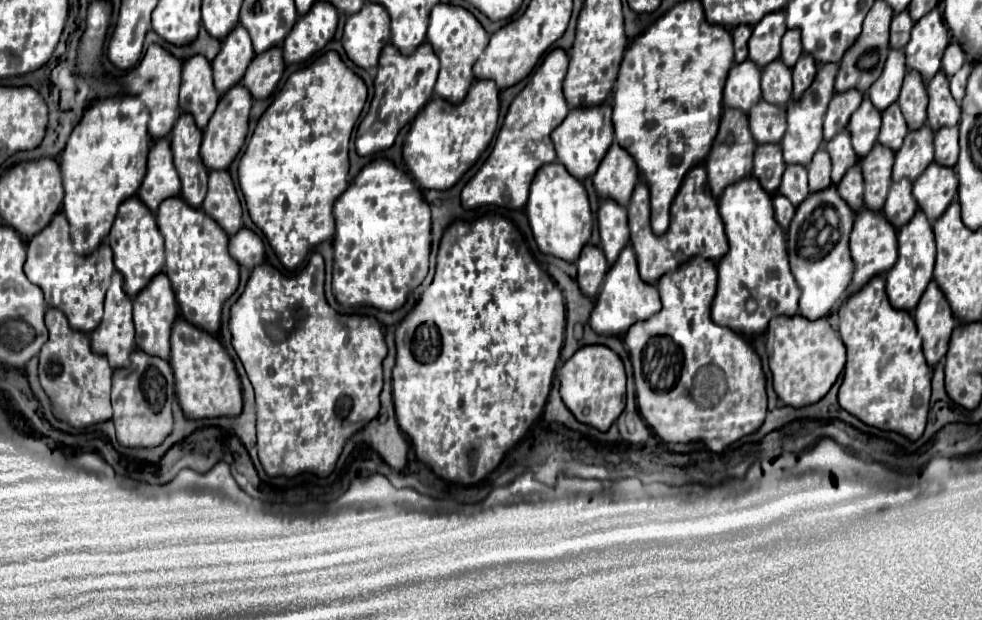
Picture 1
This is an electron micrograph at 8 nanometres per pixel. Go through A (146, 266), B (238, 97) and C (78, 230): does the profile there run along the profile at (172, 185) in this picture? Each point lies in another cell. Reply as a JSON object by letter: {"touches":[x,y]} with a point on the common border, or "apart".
{"A":{"touches":[145,205]},"B":"apart","C":{"touches":[146,167]}}

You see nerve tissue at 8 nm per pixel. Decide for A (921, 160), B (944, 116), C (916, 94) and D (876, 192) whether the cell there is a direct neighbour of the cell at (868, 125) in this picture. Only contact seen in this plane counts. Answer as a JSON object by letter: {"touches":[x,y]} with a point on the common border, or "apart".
{"A":"apart","B":"apart","C":"apart","D":{"touches":[868,151]}}

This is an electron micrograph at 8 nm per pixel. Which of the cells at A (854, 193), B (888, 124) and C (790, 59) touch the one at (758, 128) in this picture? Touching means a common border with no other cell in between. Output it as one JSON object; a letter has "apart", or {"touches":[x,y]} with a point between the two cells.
{"A":"apart","B":"apart","C":"apart"}

